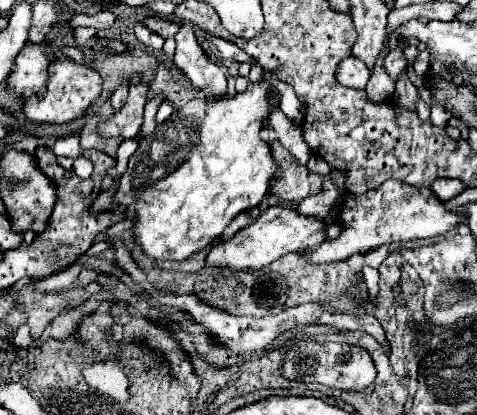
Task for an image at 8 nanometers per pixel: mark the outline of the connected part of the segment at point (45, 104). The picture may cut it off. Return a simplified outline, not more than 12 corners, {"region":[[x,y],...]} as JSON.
{"region":[[59,56],[27,120],[65,124],[101,94],[95,70]]}

